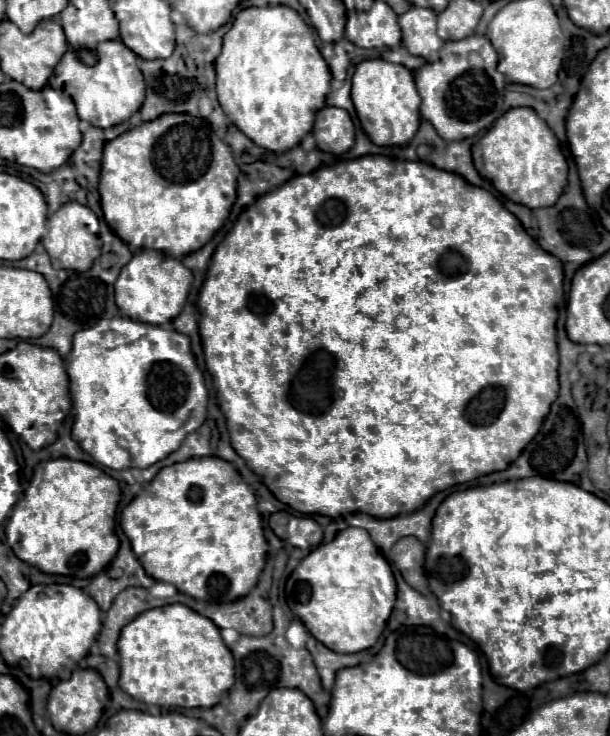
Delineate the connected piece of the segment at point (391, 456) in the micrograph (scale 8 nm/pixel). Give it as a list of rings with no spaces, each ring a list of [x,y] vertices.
[[[365,155],[356,159],[339,160],[331,165],[325,165],[309,175],[297,175],[293,179],[289,179],[287,183],[271,189],[269,193],[261,195],[251,207],[247,207],[235,227],[229,231],[229,235],[217,245],[209,269],[207,269],[207,279],[201,287],[199,293],[199,301],[197,301],[197,311],[199,311],[199,333],[201,333],[201,341],[203,341],[203,353],[205,353],[205,363],[207,369],[213,377],[213,385],[217,389],[217,401],[219,407],[227,419],[227,427],[231,433],[231,445],[233,449],[245,459],[247,467],[257,473],[259,477],[263,477],[265,485],[273,491],[273,495],[287,503],[291,509],[303,515],[329,515],[329,517],[339,517],[345,513],[367,513],[373,515],[377,519],[393,519],[401,513],[411,513],[417,511],[419,507],[423,507],[427,503],[427,499],[431,495],[435,495],[437,491],[449,489],[453,485],[459,483],[467,483],[471,479],[477,479],[481,475],[493,473],[493,471],[505,471],[505,467],[509,467],[509,463],[513,463],[523,447],[537,435],[545,415],[549,413],[553,401],[557,399],[559,393],[559,375],[557,375],[557,367],[559,367],[559,355],[557,355],[557,335],[556,321],[558,318],[558,303],[564,298],[563,290],[563,267],[561,261],[553,255],[549,255],[547,251],[543,251],[535,239],[531,239],[527,235],[527,231],[523,229],[523,225],[519,223],[519,219],[509,213],[495,195],[491,195],[489,191],[469,185],[461,175],[457,173],[449,173],[443,169],[437,169],[429,163],[423,161],[399,161],[383,155]]]

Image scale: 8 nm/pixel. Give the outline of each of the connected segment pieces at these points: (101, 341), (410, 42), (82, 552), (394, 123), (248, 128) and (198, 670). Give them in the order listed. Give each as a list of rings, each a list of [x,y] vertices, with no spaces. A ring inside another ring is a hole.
[[[127,317],[101,319],[97,325],[75,333],[73,349],[67,359],[67,375],[75,411],[71,437],[97,463],[109,469],[145,469],[165,459],[207,417],[207,387],[203,373],[191,353],[189,337],[175,329],[163,329]]]
[[[411,7],[399,17],[403,33],[403,45],[409,53],[423,57],[425,61],[437,61],[443,41],[437,37],[437,15],[433,9]]]
[[[65,457],[41,461],[23,499],[13,507],[5,527],[7,543],[21,561],[43,573],[93,577],[113,561],[119,549],[115,535],[119,497],[119,483],[95,465]]]
[[[369,59],[355,67],[351,83],[351,101],[369,139],[375,145],[407,145],[417,133],[421,105],[413,73],[407,67],[385,59]]]
[[[249,7],[237,13],[231,29],[223,35],[223,51],[215,59],[219,105],[231,123],[243,131],[255,145],[283,153],[301,143],[311,131],[315,113],[325,107],[331,71],[321,57],[311,27],[291,7]]]
[[[173,603],[143,611],[121,629],[119,687],[147,705],[213,707],[235,679],[233,655],[223,643],[219,627],[193,609]]]

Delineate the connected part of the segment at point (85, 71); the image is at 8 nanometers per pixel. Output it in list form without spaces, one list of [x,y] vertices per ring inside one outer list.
[[[119,39],[103,41],[93,49],[69,47],[53,69],[53,79],[55,81],[51,81],[51,85],[54,88],[60,87],[71,95],[79,119],[101,129],[109,129],[127,121],[139,111],[145,99],[145,83],[137,67],[137,55]]]

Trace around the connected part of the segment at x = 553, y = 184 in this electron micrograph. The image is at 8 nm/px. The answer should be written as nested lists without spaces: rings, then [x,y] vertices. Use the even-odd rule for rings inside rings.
[[[515,107],[501,115],[471,151],[479,175],[489,179],[507,199],[529,209],[551,207],[567,185],[567,161],[559,149],[559,141],[529,107]]]

